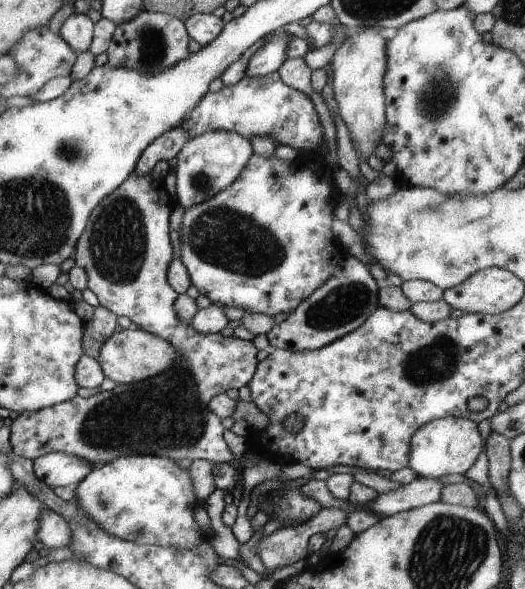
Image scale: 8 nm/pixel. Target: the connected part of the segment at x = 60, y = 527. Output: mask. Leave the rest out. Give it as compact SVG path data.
M45 507L40 514L39 527L36 537L43 543L44 547L55 549L57 547L68 547L72 542L72 531L68 523L53 510Z

